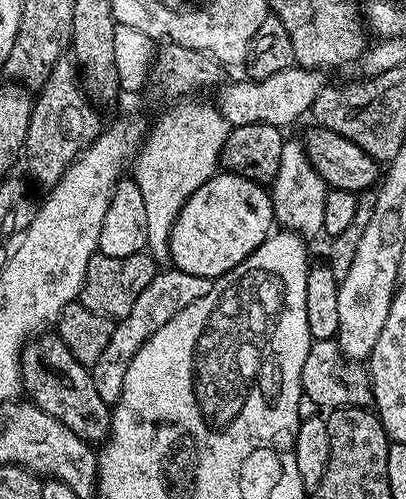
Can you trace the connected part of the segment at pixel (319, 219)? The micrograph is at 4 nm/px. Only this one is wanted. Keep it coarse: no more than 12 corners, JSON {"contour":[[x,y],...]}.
{"contour":[[286,139],[271,185],[273,218],[321,236],[327,185],[304,143]]}

